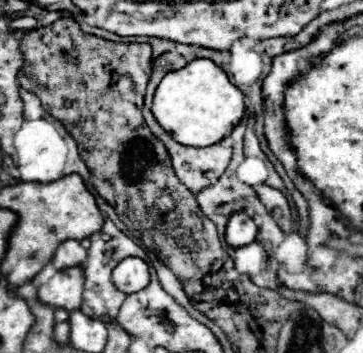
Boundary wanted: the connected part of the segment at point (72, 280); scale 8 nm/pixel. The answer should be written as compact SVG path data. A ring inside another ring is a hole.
M81 266L59 270L47 284L39 286L39 300L55 308L79 310L83 284L85 274Z

